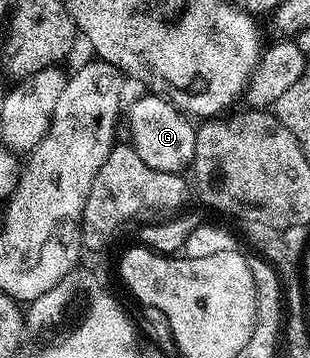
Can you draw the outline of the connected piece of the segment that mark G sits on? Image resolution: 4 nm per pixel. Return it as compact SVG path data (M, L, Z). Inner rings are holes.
M144 93L141 99L130 103L126 107L128 135L132 138L129 139L130 145L136 150L138 157L142 157L142 161L146 161L150 169L183 172L194 157L196 127L193 120L178 110L171 99L159 93Z

